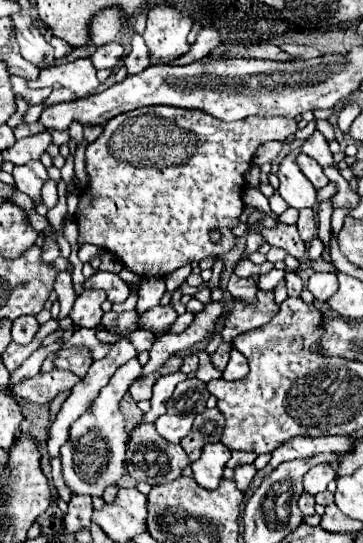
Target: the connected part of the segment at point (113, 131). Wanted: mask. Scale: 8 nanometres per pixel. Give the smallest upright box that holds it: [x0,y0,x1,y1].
[74,107,296,279]

